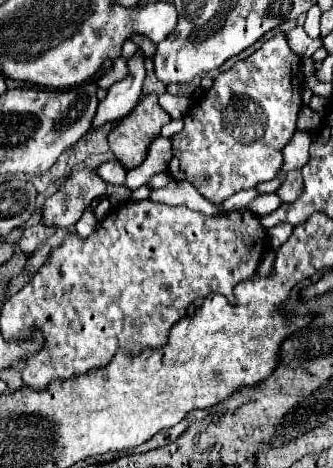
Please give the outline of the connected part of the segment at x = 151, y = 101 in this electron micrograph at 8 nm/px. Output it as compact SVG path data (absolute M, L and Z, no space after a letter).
M148 94L126 118L122 118L110 132L110 150L126 170L140 166L146 160L150 142L160 136L164 124L172 118L158 104L156 94Z

